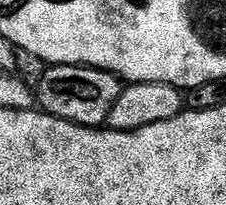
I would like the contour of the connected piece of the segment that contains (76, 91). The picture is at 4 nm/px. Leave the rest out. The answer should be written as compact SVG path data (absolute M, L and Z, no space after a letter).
M47 65L43 70L46 71L39 76L38 86L36 82L36 102L45 113L81 126L102 128L109 123L112 104L120 100L120 92L124 88L117 74L84 65Z

